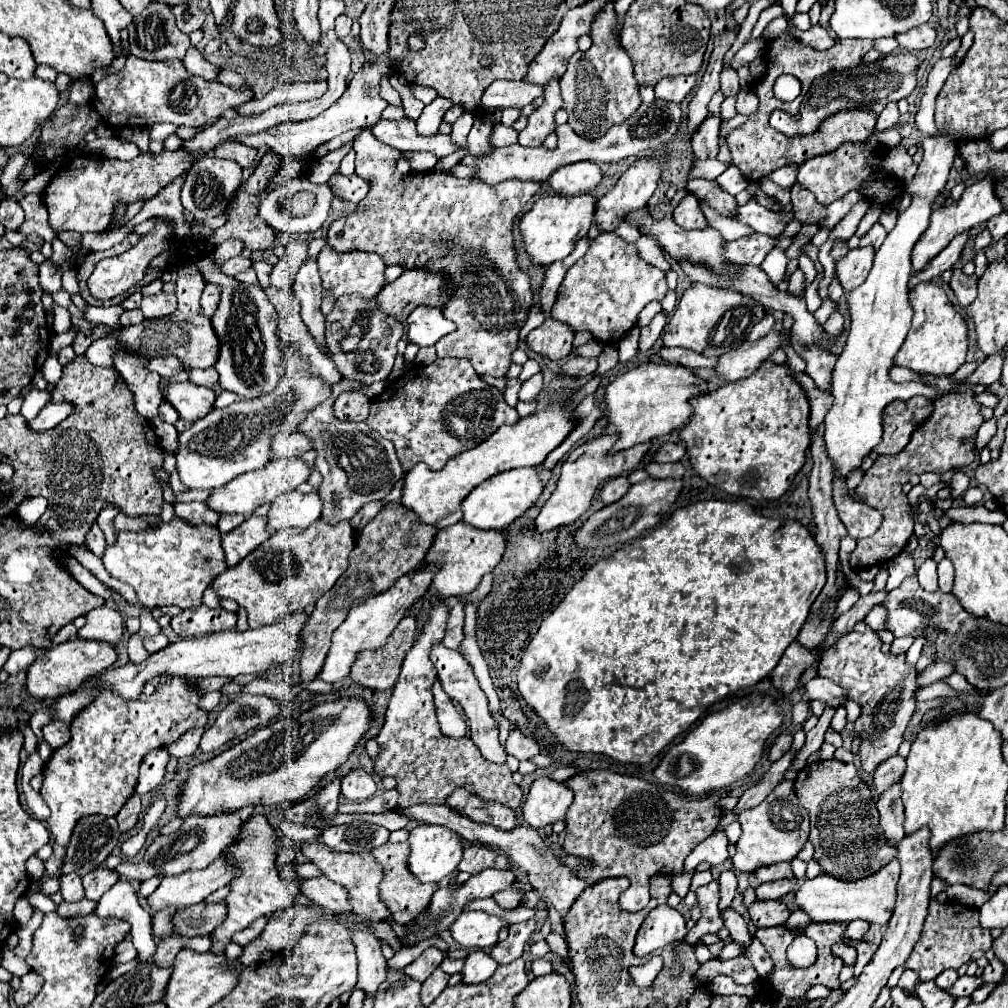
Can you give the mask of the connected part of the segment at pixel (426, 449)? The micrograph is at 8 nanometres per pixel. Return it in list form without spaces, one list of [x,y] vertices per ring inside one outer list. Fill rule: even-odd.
[[[438,358],[428,366],[414,366],[402,378],[390,382],[386,390],[372,400],[366,424],[394,444],[398,460],[402,462],[404,472],[408,472],[418,462],[428,464],[430,470],[440,470],[452,456],[482,444],[502,424],[514,424],[518,418],[518,412],[504,402],[502,392],[496,386],[482,382],[466,358]]]

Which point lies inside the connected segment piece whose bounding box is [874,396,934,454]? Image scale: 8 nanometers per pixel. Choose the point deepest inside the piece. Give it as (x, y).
(901, 419)

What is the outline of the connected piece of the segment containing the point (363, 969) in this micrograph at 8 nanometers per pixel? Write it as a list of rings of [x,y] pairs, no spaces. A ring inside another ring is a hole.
[[[354,926],[354,928],[350,928],[350,934],[352,934],[356,950],[358,950],[356,952],[358,954],[358,982],[356,982],[356,988],[374,996],[378,992],[378,986],[386,980],[388,962],[382,956],[378,940],[366,928]]]

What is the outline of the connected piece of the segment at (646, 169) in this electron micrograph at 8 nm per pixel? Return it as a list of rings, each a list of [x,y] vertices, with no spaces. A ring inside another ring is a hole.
[[[638,160],[618,180],[618,184],[604,194],[596,204],[596,226],[600,232],[614,232],[634,210],[648,204],[660,178],[656,160]]]

